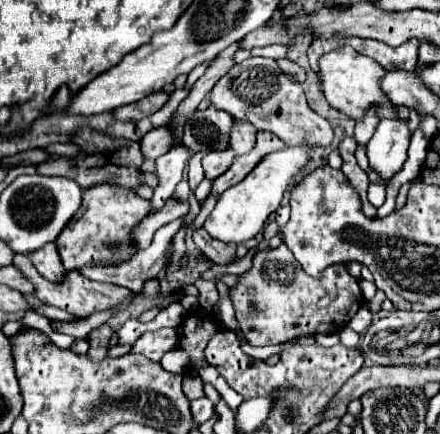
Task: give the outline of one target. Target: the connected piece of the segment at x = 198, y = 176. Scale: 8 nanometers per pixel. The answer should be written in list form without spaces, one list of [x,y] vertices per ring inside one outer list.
[[[197,153],[189,160],[188,182],[192,192],[205,178],[202,167],[202,159],[205,155],[206,153]]]

